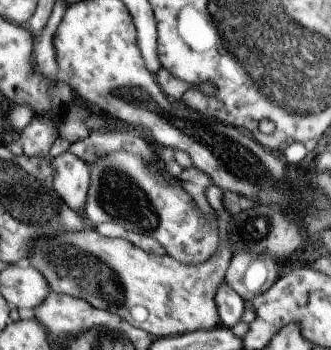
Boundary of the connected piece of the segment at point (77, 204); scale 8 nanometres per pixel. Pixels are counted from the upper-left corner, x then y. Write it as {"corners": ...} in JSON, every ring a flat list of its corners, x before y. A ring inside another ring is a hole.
{"corners":[[65,150,51,158,55,191,74,211,83,213,91,187,91,167]]}

